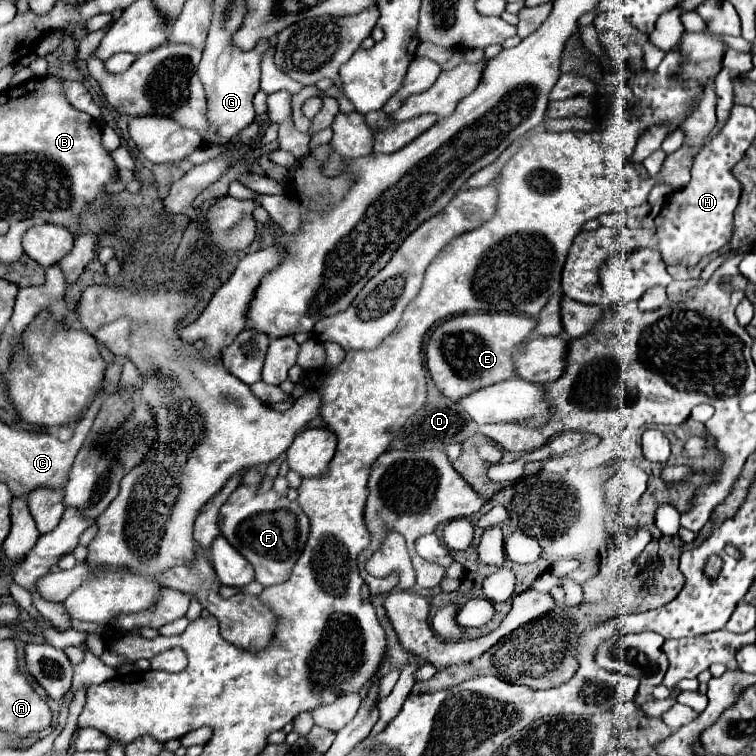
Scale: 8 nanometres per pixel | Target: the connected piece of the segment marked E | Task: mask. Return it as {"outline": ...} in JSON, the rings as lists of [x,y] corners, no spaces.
{"outline":[[[460,314],[444,320],[428,338],[426,344],[426,368],[436,384],[436,388],[458,400],[464,394],[480,386],[488,386],[514,376],[514,366],[510,360],[512,350],[528,338],[534,330],[536,320],[516,314]]]}

